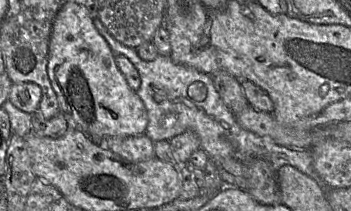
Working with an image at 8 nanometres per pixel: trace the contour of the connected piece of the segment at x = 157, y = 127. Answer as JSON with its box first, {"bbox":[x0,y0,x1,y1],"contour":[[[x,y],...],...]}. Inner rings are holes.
{"bbox":[93,19,321,181],"contour":[[[101,19],[93,23],[111,49],[126,56],[136,67],[141,78],[141,84],[136,91],[145,104],[148,114],[148,124],[145,130],[152,141],[170,140],[185,131],[193,131],[200,139],[202,148],[209,158],[232,157],[241,162],[252,159],[268,161],[275,170],[285,165],[292,166],[315,181],[321,180],[313,165],[310,149],[293,150],[275,144],[268,137],[258,136],[243,129],[236,121],[235,115],[226,107],[220,98],[210,74],[206,74],[183,64],[175,63],[170,56],[158,55],[152,61],[142,60],[135,48],[128,47],[116,40],[106,29]],[[154,90],[166,91],[167,99],[157,103],[154,100]]]}

